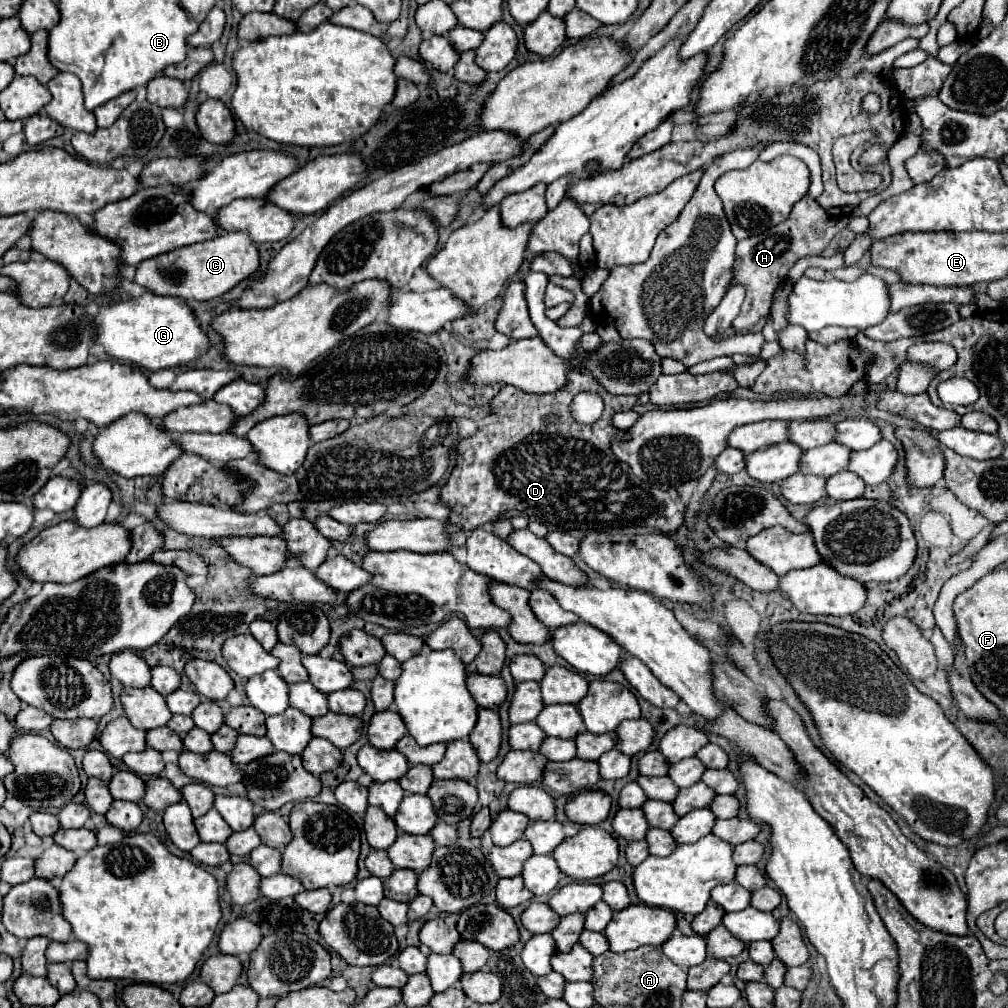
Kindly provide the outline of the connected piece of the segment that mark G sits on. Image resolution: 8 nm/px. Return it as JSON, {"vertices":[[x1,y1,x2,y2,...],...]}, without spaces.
{"vertices":[[144,292,138,298,120,300,118,304,102,308,96,316,96,324,96,344,102,344,110,356,130,360,152,372,188,364,204,356,210,348,210,338,202,330,194,310,180,298]]}

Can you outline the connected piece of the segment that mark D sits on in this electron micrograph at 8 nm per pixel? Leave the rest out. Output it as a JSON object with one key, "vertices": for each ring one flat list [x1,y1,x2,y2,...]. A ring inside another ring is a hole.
{"vertices":[[570,374,570,384,566,388,562,388,560,392,556,394,542,394,542,396,536,396,536,394,526,394,514,386,502,386,500,392,494,396,494,400,490,402,496,410,496,414,500,416,500,422,496,424,490,424,490,426,484,426,480,428,474,436,462,440,458,444,458,458,456,458,456,468,452,470,446,486,440,490,440,498,444,504,450,506,450,524,460,524,466,532,472,532,476,528,480,528,482,524,486,522,494,522,496,518,502,518,502,516,510,516,514,512,526,516,528,520,536,520,544,526,548,526,548,530,564,530,564,532,570,532,570,530,584,530,584,532,590,532,590,530,606,530,608,532,616,532,616,530,622,530,622,528,652,528,652,530,658,530,658,532,676,532,678,528,676,526,670,526,670,518,666,516,666,510,668,510,668,492,662,492,660,488,654,488,650,484,646,484,644,480,640,480,638,476,634,476,634,472,630,470,628,464,620,464,620,460,614,456,610,444,612,440,626,440,630,438,630,432,628,430,620,430,612,424,612,416,616,412,624,412,624,410,632,410,634,404,636,404,636,398,634,396,618,396,618,394,606,394,606,390,602,390,602,386,598,386,598,382,594,382,594,378,590,378,590,374],[578,392,596,392,604,398,604,412,602,416,594,422,594,424,578,424,576,420,572,420,572,414,570,414,570,402,572,398,578,394],[548,414,558,414,560,416,560,424,544,424,544,416]]}

